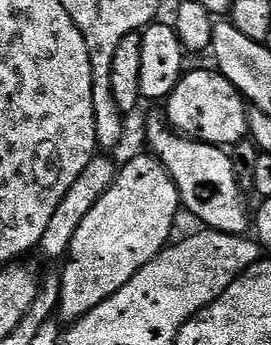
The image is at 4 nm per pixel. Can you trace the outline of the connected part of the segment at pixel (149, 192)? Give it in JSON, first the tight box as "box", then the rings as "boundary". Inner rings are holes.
{"box":[58,152,180,324],"boundary":[[[141,152],[131,162],[121,163],[114,183],[92,204],[92,212],[84,216],[76,236],[72,236],[70,252],[61,267],[61,296],[58,314],[73,324],[92,312],[96,304],[104,304],[108,296],[120,292],[148,260],[166,249],[171,241],[174,221],[180,214],[178,189],[172,176],[157,158]]]}

